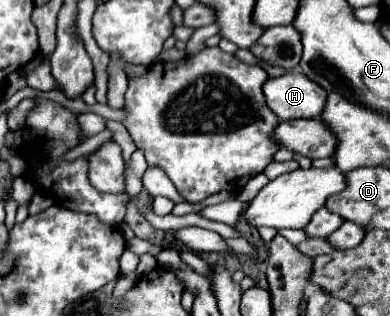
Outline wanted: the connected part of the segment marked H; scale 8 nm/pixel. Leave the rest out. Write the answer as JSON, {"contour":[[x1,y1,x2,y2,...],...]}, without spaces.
{"contour":[[299,70,269,78,263,86,263,92,269,108,281,120,319,118,327,100,327,92]]}

